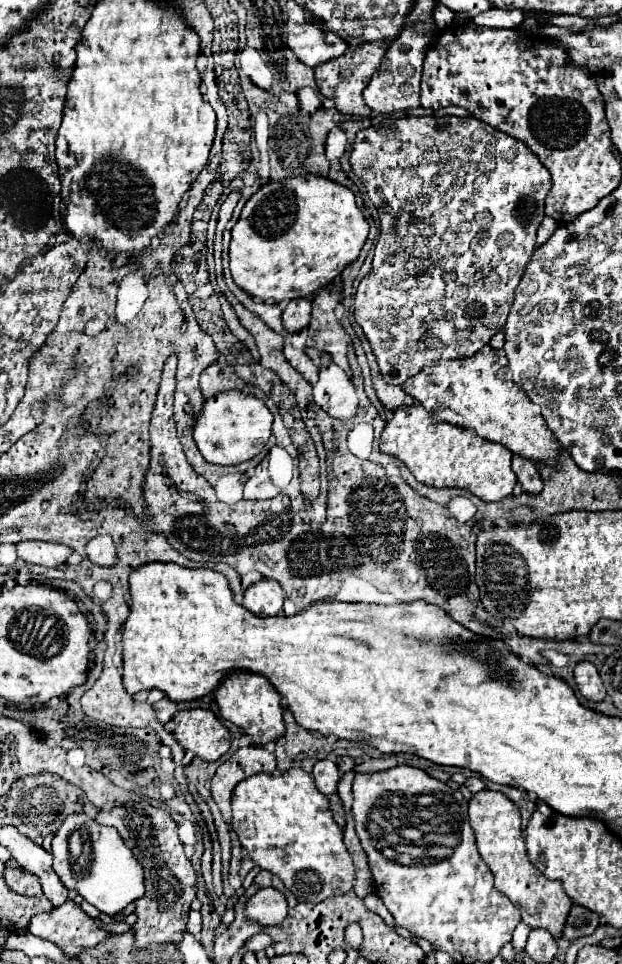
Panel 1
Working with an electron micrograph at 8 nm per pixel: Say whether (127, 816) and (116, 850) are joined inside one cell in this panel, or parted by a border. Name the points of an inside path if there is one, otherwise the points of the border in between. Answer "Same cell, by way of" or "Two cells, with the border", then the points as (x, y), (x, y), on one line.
Two cells, with the border (95, 819), (103, 826), (116, 828), (119, 831), (120, 837), (123, 838), (125, 844), (133, 851), (135, 858), (143, 867), (145, 894), (135, 903)

